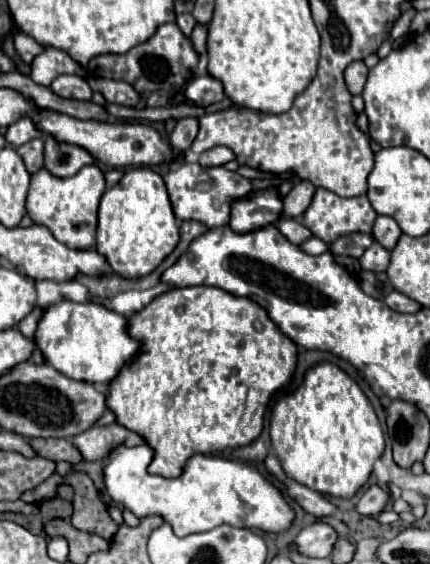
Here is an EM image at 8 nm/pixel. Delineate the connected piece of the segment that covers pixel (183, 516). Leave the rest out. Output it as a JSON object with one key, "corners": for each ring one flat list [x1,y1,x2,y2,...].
{"corners":[[119,445,119,449,113,449,105,465,105,491,113,501,131,509,137,517,161,515,177,537,211,531,219,525,259,529,265,533,283,533,293,525,293,507,289,507,283,493,253,465,215,455,193,455,181,477,165,479,147,473,147,457,153,457,149,445]]}

